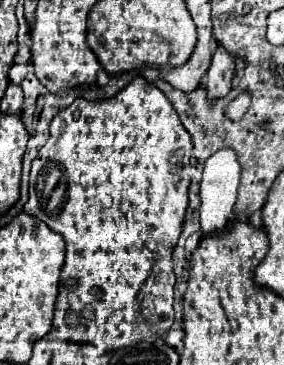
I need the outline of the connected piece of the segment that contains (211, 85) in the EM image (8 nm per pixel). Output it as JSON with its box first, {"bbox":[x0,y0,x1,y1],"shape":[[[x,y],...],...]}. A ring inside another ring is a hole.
{"bbox":[206,44,234,98],"shape":[[[218,44],[212,64],[208,68],[208,80],[206,80],[206,92],[214,98],[224,98],[232,88],[232,76],[234,76],[234,58],[230,52]]]}

